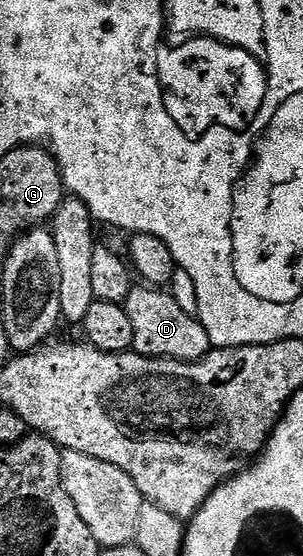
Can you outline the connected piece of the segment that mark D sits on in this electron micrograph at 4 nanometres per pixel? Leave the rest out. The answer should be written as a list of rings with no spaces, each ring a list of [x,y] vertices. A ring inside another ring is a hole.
[[[135,285],[132,286],[131,292],[127,294],[127,299],[122,305],[129,313],[129,322],[133,325],[133,349],[139,355],[150,359],[176,359],[182,363],[194,363],[197,359],[204,359],[213,350],[207,330],[199,324],[196,316],[185,313],[185,309],[177,305],[170,290],[150,285]]]

